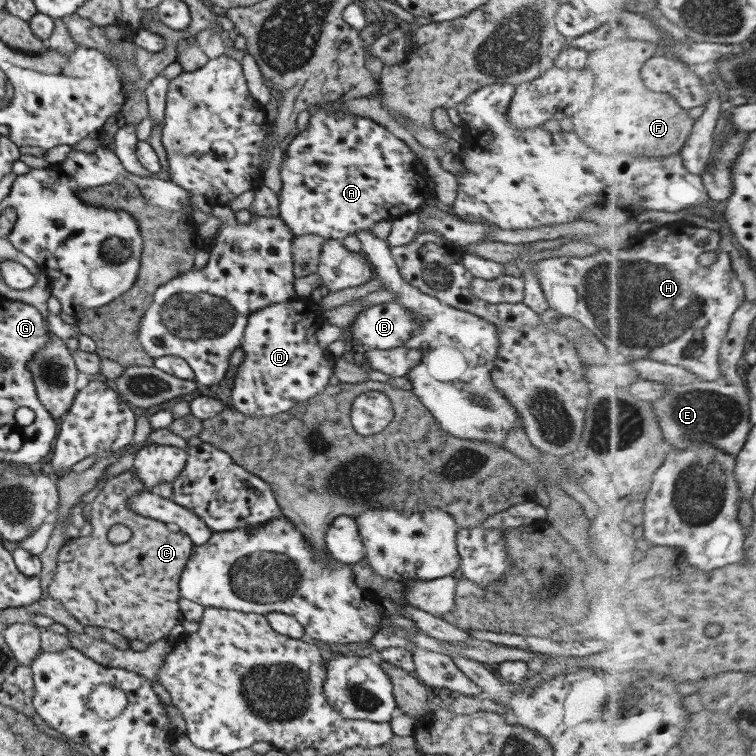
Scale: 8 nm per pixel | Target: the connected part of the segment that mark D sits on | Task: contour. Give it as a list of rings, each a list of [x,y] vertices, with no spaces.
[[[295,295],[288,302],[278,302],[254,311],[248,317],[241,348],[246,357],[240,365],[232,388],[232,408],[248,417],[272,417],[290,411],[294,406],[317,397],[329,384],[337,360],[327,349],[322,349],[316,331],[325,323],[325,315],[318,303],[309,297]]]

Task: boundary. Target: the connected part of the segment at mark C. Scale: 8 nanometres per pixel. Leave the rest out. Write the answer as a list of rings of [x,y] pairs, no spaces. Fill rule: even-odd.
[[[133,469],[107,479],[102,490],[91,502],[92,513],[88,522],[91,533],[76,538],[60,549],[47,596],[59,600],[82,626],[110,628],[128,640],[141,640],[152,644],[170,636],[171,630],[182,622],[182,614],[178,609],[178,601],[181,598],[178,593],[179,582],[182,571],[194,553],[194,544],[185,532],[172,531],[168,524],[142,517],[129,509],[129,498],[142,491],[148,491],[148,488]],[[116,524],[123,524],[131,530],[132,537],[126,543],[114,545],[108,541],[106,534]]]

